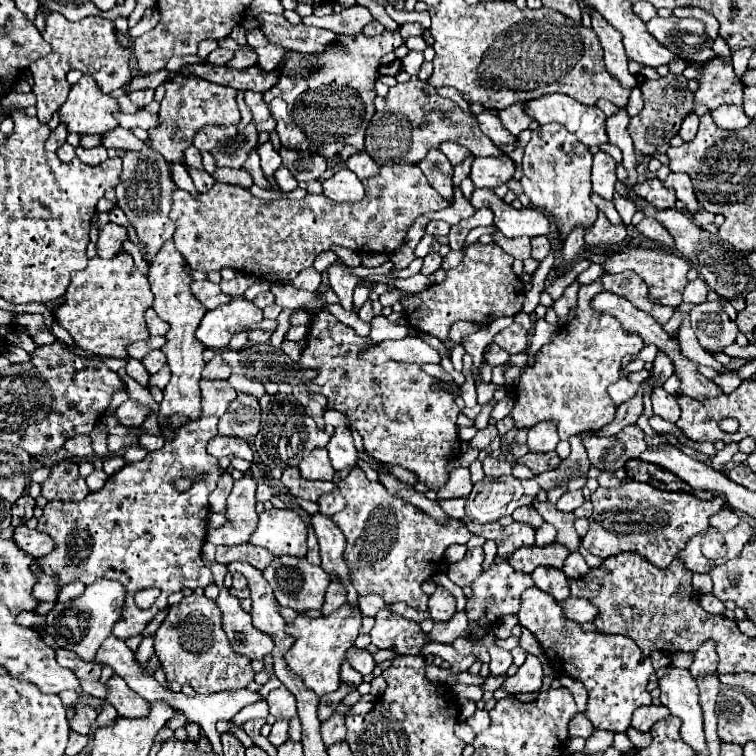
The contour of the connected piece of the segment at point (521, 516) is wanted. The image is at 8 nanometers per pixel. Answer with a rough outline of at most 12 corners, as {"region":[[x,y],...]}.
{"region":[[534,506],[514,510],[516,522],[526,522],[532,528],[544,524]]}

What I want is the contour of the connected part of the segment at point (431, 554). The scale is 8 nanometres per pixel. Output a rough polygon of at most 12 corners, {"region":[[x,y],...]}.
{"region":[[356,466],[332,522],[358,596],[428,610],[422,584],[472,532]]}

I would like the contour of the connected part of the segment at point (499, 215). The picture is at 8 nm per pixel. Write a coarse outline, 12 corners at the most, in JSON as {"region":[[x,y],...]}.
{"region":[[474,190],[474,208],[490,208],[508,238],[546,236],[548,216],[538,208],[506,204],[492,190]]}

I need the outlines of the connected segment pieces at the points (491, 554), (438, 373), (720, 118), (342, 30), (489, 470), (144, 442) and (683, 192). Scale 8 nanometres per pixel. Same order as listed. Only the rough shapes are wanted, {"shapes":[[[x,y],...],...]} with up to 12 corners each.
{"shapes":[[[493,540],[483,545],[485,553],[483,570],[487,570],[494,562],[497,546]],[[424,364],[422,370],[434,378],[448,382],[456,394],[460,390],[454,386],[450,374],[444,372],[440,364]],[[742,106],[712,110],[718,128],[740,130],[750,124]],[[350,6],[324,18],[308,16],[304,24],[356,36],[372,14],[364,6]],[[500,458],[482,462],[490,478],[512,474],[512,464]],[[144,434],[139,445],[148,451],[163,447],[165,438]],[[670,174],[664,182],[676,190],[676,198],[684,202],[694,216],[702,206],[694,194],[690,176]]]}

